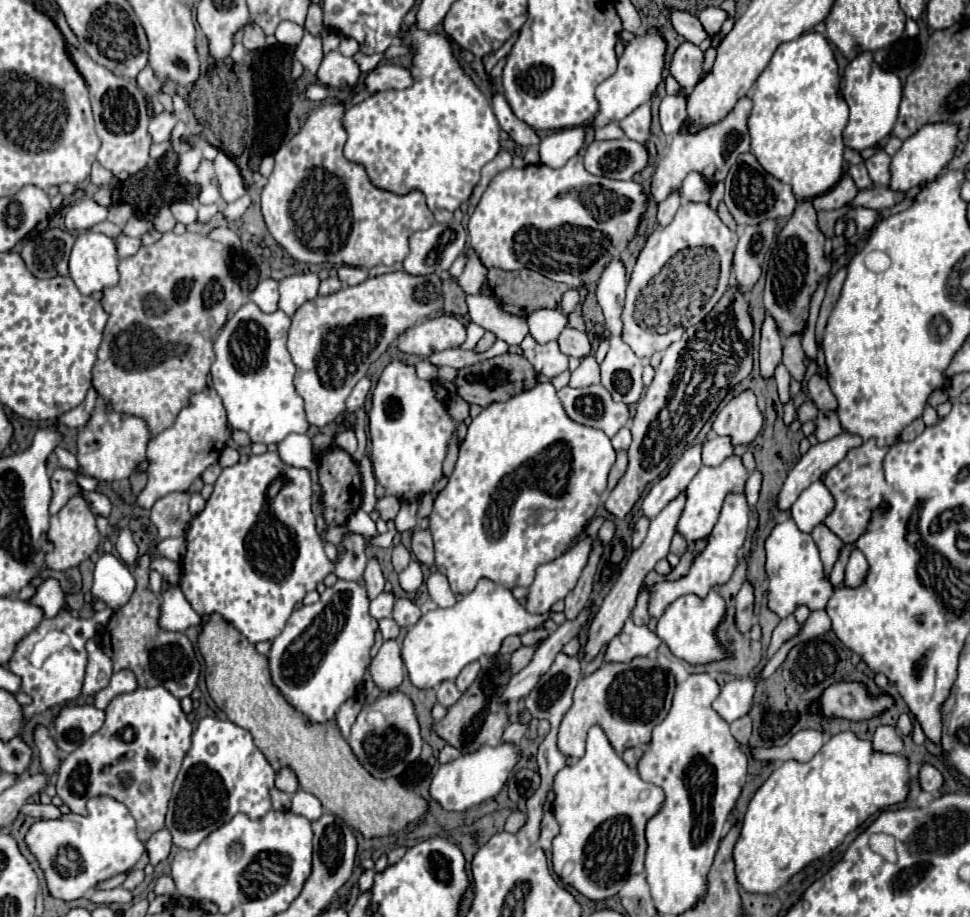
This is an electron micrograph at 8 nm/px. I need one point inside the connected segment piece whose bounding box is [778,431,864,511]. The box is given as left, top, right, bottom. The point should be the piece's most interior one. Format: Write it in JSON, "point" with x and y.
{"point":[821,458]}

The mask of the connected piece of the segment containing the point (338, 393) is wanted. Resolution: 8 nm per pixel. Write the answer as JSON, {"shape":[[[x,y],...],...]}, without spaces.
{"shape":[[[404,271],[368,277],[360,285],[342,287],[332,295],[326,295],[326,297],[316,295],[312,301],[306,301],[292,317],[292,327],[288,331],[288,351],[296,365],[294,385],[304,399],[308,423],[316,427],[324,427],[330,421],[334,421],[344,411],[350,391],[366,375],[370,363],[374,363],[402,331],[438,313],[442,307],[444,307],[442,279],[436,273],[414,277]]]}

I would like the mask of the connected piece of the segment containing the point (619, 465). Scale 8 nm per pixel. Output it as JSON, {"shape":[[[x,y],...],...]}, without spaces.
{"shape":[[[618,451],[618,459],[610,471],[610,477],[608,477],[608,491],[612,491],[618,483],[618,479],[624,475],[626,471],[626,465],[628,465],[628,457],[626,457],[626,451]]]}

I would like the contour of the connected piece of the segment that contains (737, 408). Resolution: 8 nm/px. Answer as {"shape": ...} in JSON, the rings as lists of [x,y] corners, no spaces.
{"shape":[[[748,389],[730,399],[716,415],[714,427],[718,435],[730,435],[734,445],[752,443],[762,429],[762,413],[756,403],[756,395]]]}

